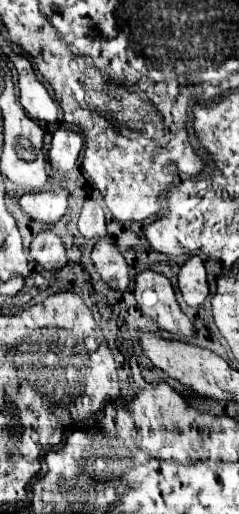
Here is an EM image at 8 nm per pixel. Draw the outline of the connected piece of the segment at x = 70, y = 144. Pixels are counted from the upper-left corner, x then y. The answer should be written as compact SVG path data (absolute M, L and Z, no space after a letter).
M61 128L53 134L51 148L49 148L49 160L53 170L57 172L69 172L75 168L79 152L81 152L83 140L77 132L71 132L67 128Z

